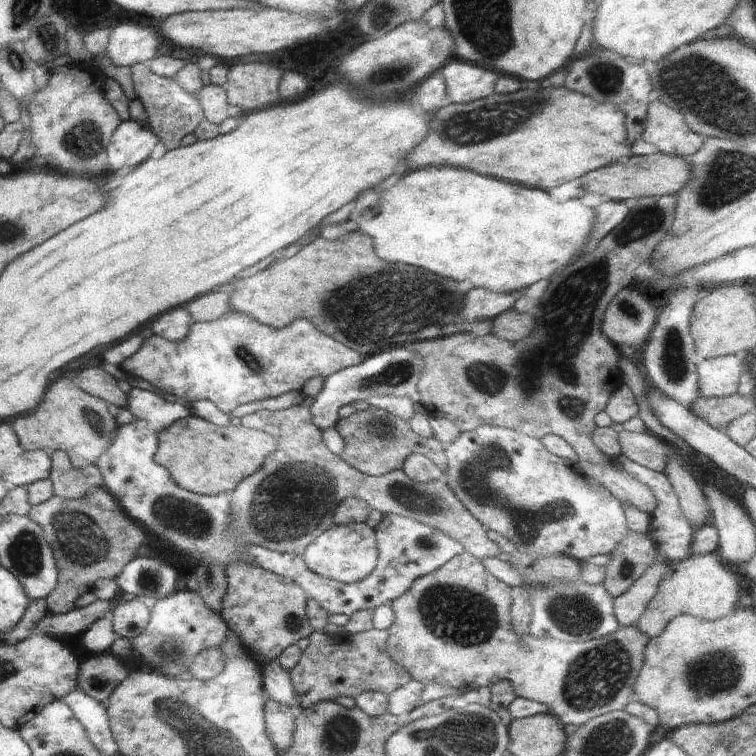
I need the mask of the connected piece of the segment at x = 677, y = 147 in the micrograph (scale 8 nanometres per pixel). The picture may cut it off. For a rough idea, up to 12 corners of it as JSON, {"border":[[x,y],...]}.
{"border":[[652,101],[642,140],[666,156],[692,156],[705,137],[682,112]]}

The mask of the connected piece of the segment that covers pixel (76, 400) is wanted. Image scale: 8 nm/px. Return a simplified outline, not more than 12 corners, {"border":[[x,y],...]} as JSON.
{"border":[[56,380],[16,418],[26,450],[64,450],[78,468],[118,428],[102,398]]}

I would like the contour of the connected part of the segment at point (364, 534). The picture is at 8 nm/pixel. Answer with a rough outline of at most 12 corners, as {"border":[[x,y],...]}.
{"border":[[366,523],[334,526],[302,554],[316,574],[349,584],[378,564]]}

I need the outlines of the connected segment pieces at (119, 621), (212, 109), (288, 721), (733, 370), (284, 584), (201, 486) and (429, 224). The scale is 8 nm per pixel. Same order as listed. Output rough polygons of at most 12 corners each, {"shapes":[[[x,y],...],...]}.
{"shapes":[[[132,598],[111,612],[117,638],[134,639],[150,622],[150,602]],[[208,84],[194,96],[205,119],[219,126],[245,114],[230,106],[223,87]],[[266,697],[266,730],[278,750],[290,744],[296,714]],[[736,356],[698,364],[698,396],[728,398],[738,391]],[[230,564],[218,614],[277,660],[313,631],[298,584]],[[192,414],[154,462],[182,490],[232,492],[276,450],[270,434]],[[448,166],[366,188],[380,258],[502,294],[588,252],[594,209]]]}

